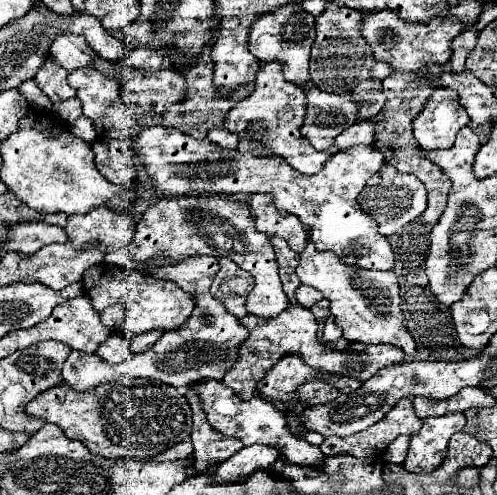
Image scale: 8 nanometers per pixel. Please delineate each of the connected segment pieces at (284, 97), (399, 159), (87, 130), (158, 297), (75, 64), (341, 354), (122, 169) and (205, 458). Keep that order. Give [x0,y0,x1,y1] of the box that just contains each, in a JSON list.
[[225,61,333,175],[375,71,451,225],[69,115,97,143],[81,263,193,339],[49,33,95,71],[223,305,405,401],[93,139,137,185],[185,389,243,473]]

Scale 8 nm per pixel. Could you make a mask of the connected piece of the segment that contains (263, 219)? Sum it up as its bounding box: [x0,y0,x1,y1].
[247,194,309,253]

